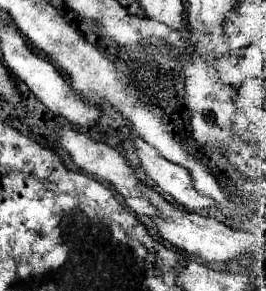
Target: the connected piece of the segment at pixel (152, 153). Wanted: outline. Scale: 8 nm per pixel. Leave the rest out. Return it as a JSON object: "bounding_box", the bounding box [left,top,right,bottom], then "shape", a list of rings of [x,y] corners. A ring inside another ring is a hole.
{"bounding_box":[134,141,216,213],"shape":[[[134,141],[134,145],[138,149],[138,157],[140,157],[146,173],[180,207],[184,207],[190,213],[202,213],[204,209],[210,209],[216,205],[214,199],[196,191],[192,175],[186,167],[180,167],[176,163],[166,161],[162,155],[158,155],[158,151],[154,147],[150,147],[144,141]]]}

